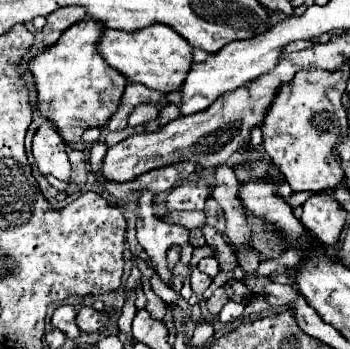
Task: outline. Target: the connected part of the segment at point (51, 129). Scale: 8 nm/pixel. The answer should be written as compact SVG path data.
M45 122L33 136L33 156L41 174L53 174L55 178L69 182L71 164L65 152L65 142L51 122Z

